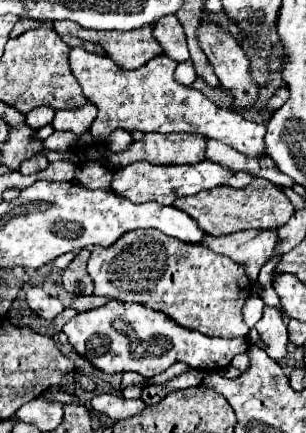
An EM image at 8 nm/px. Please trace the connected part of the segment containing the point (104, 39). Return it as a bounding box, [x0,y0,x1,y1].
[53,20,161,70]

